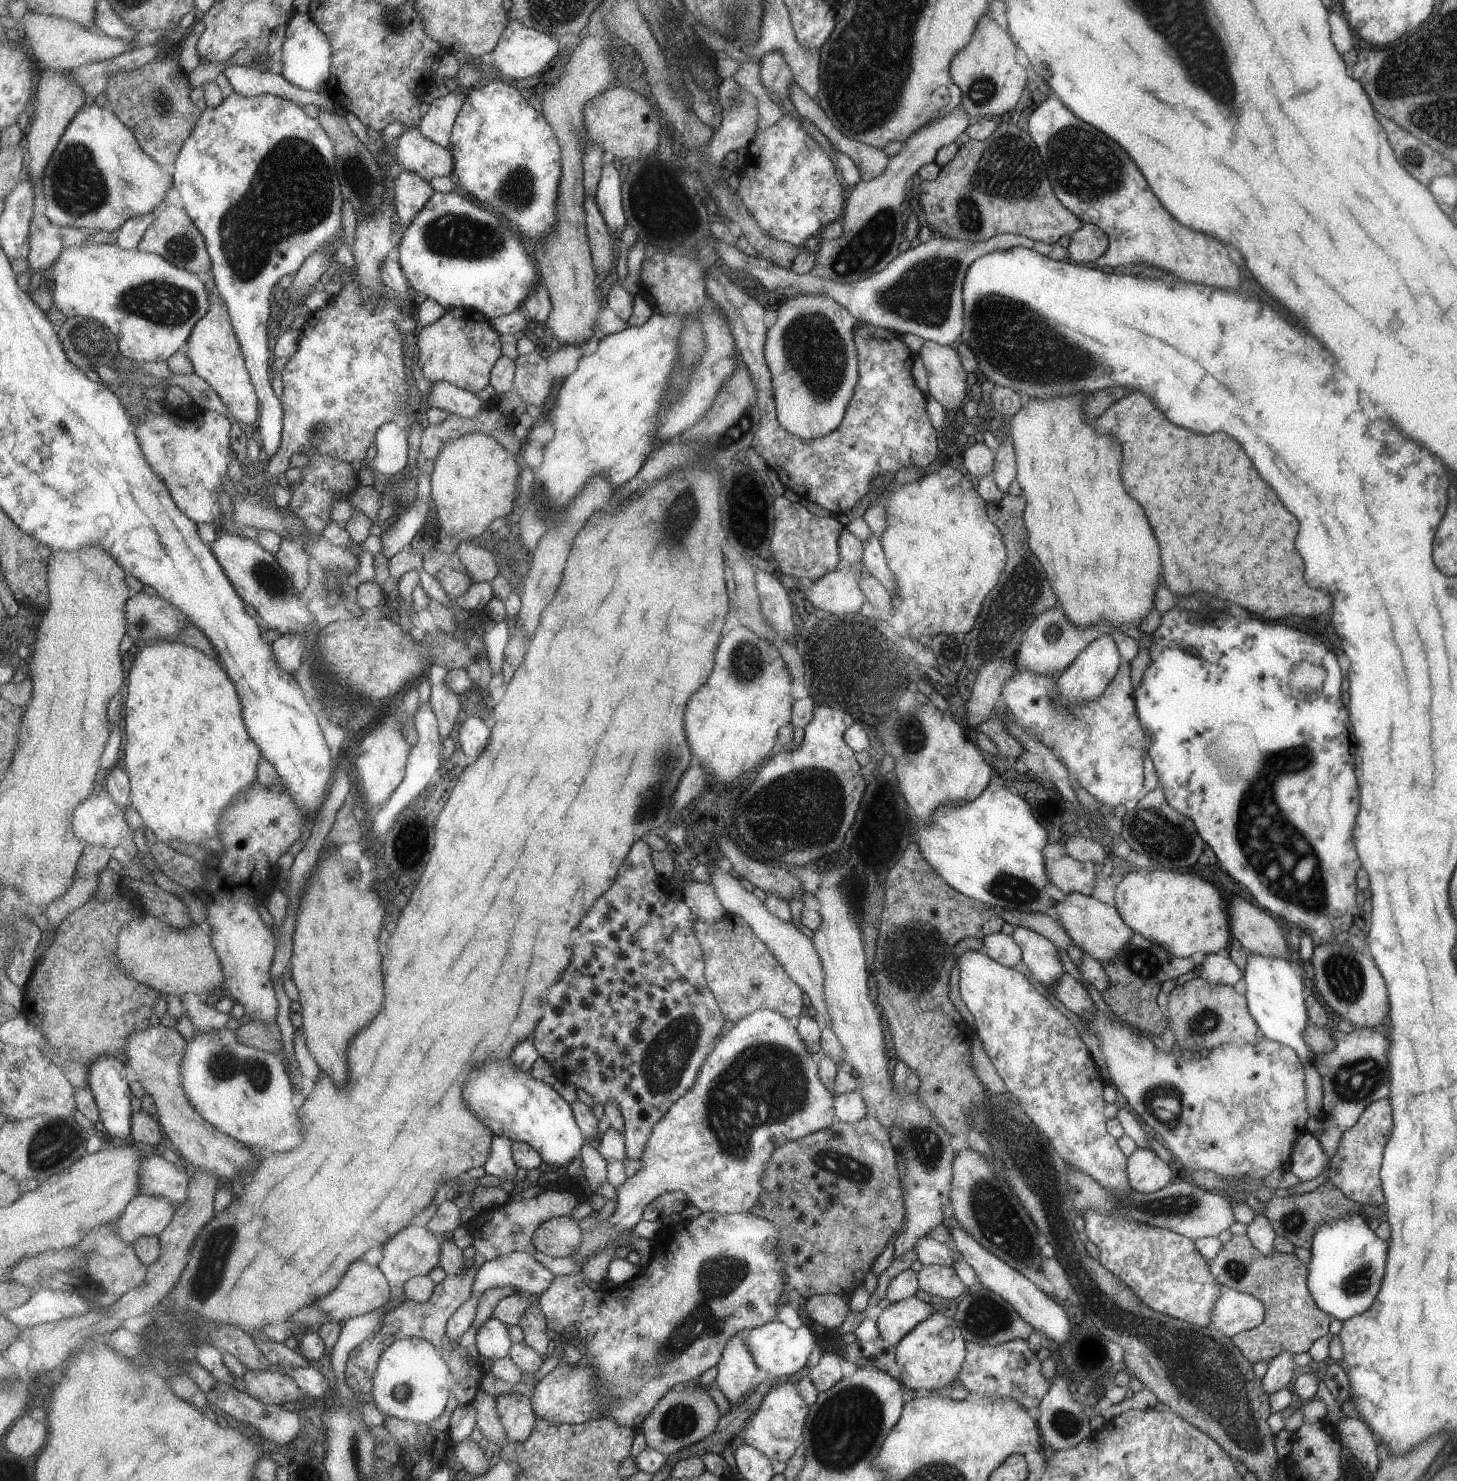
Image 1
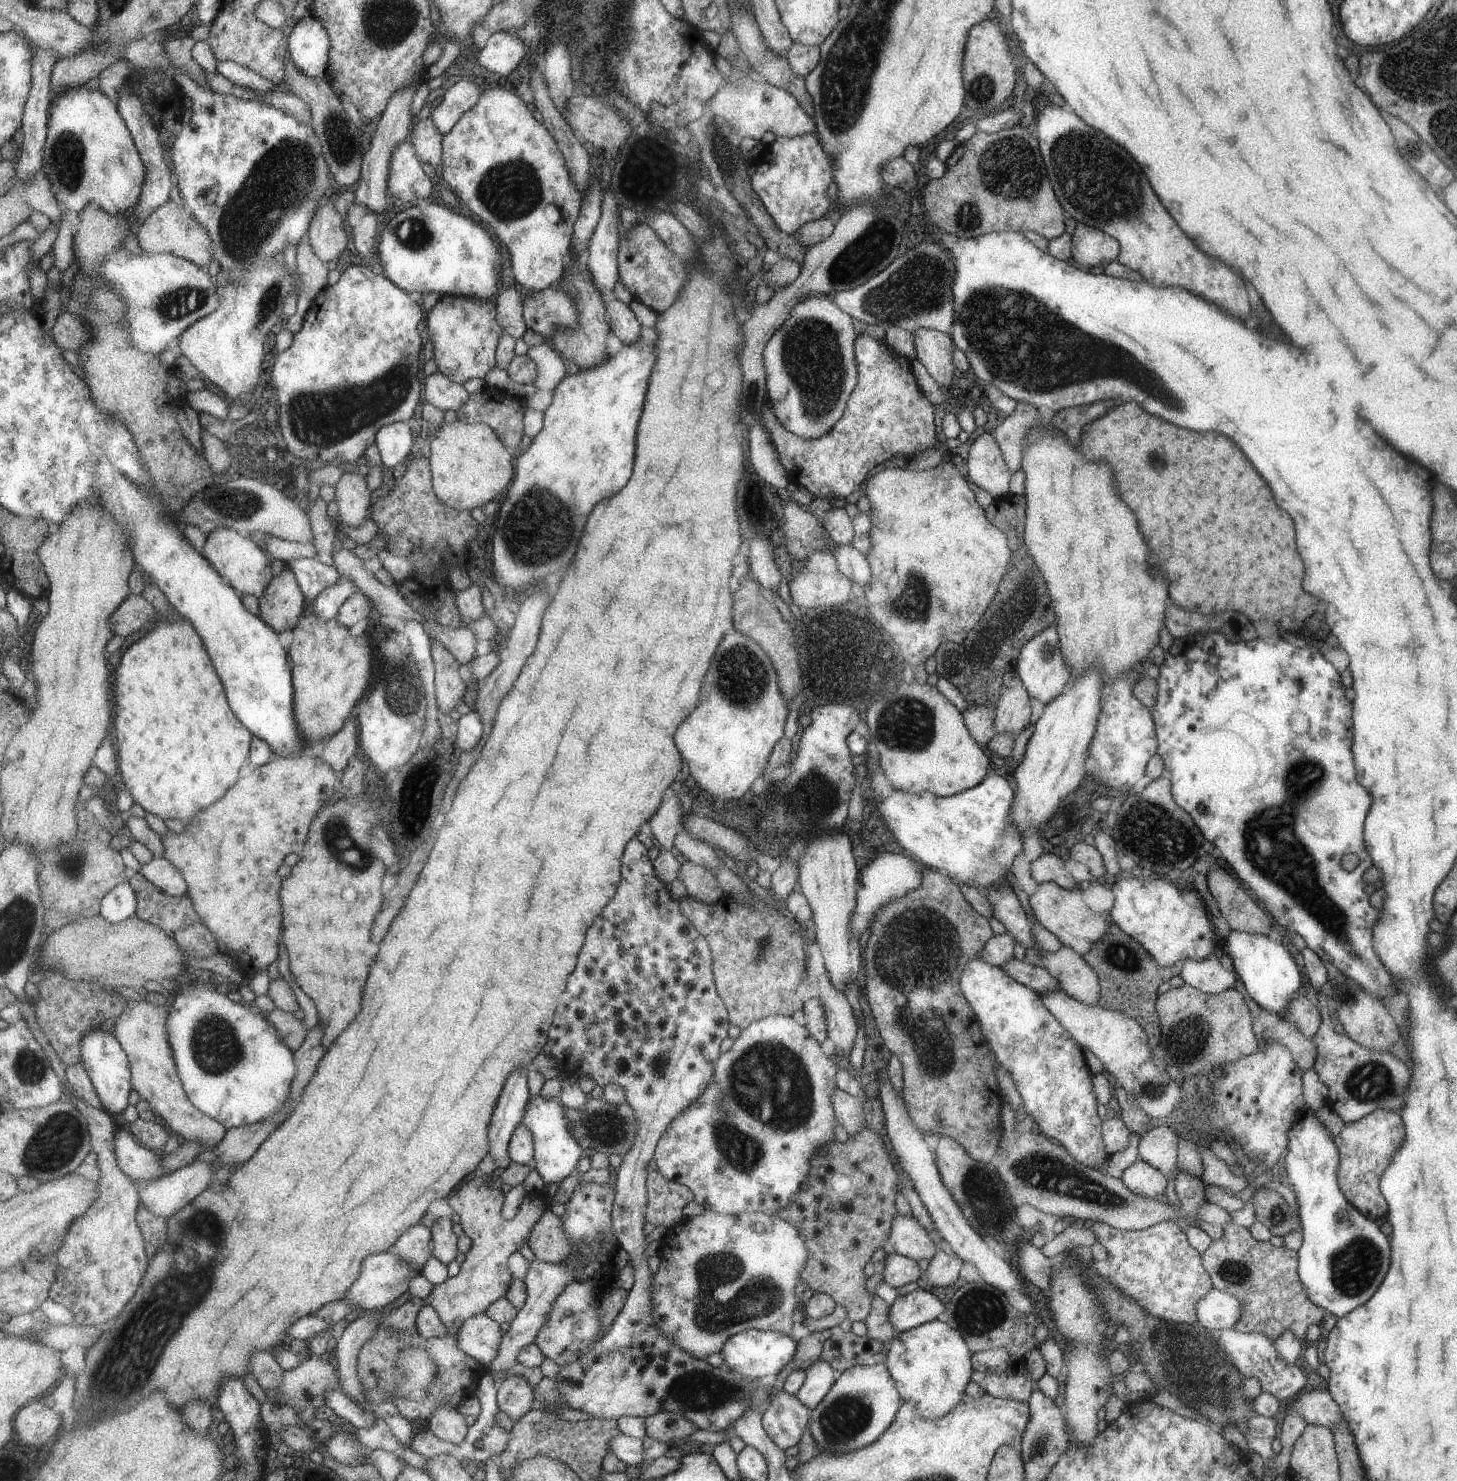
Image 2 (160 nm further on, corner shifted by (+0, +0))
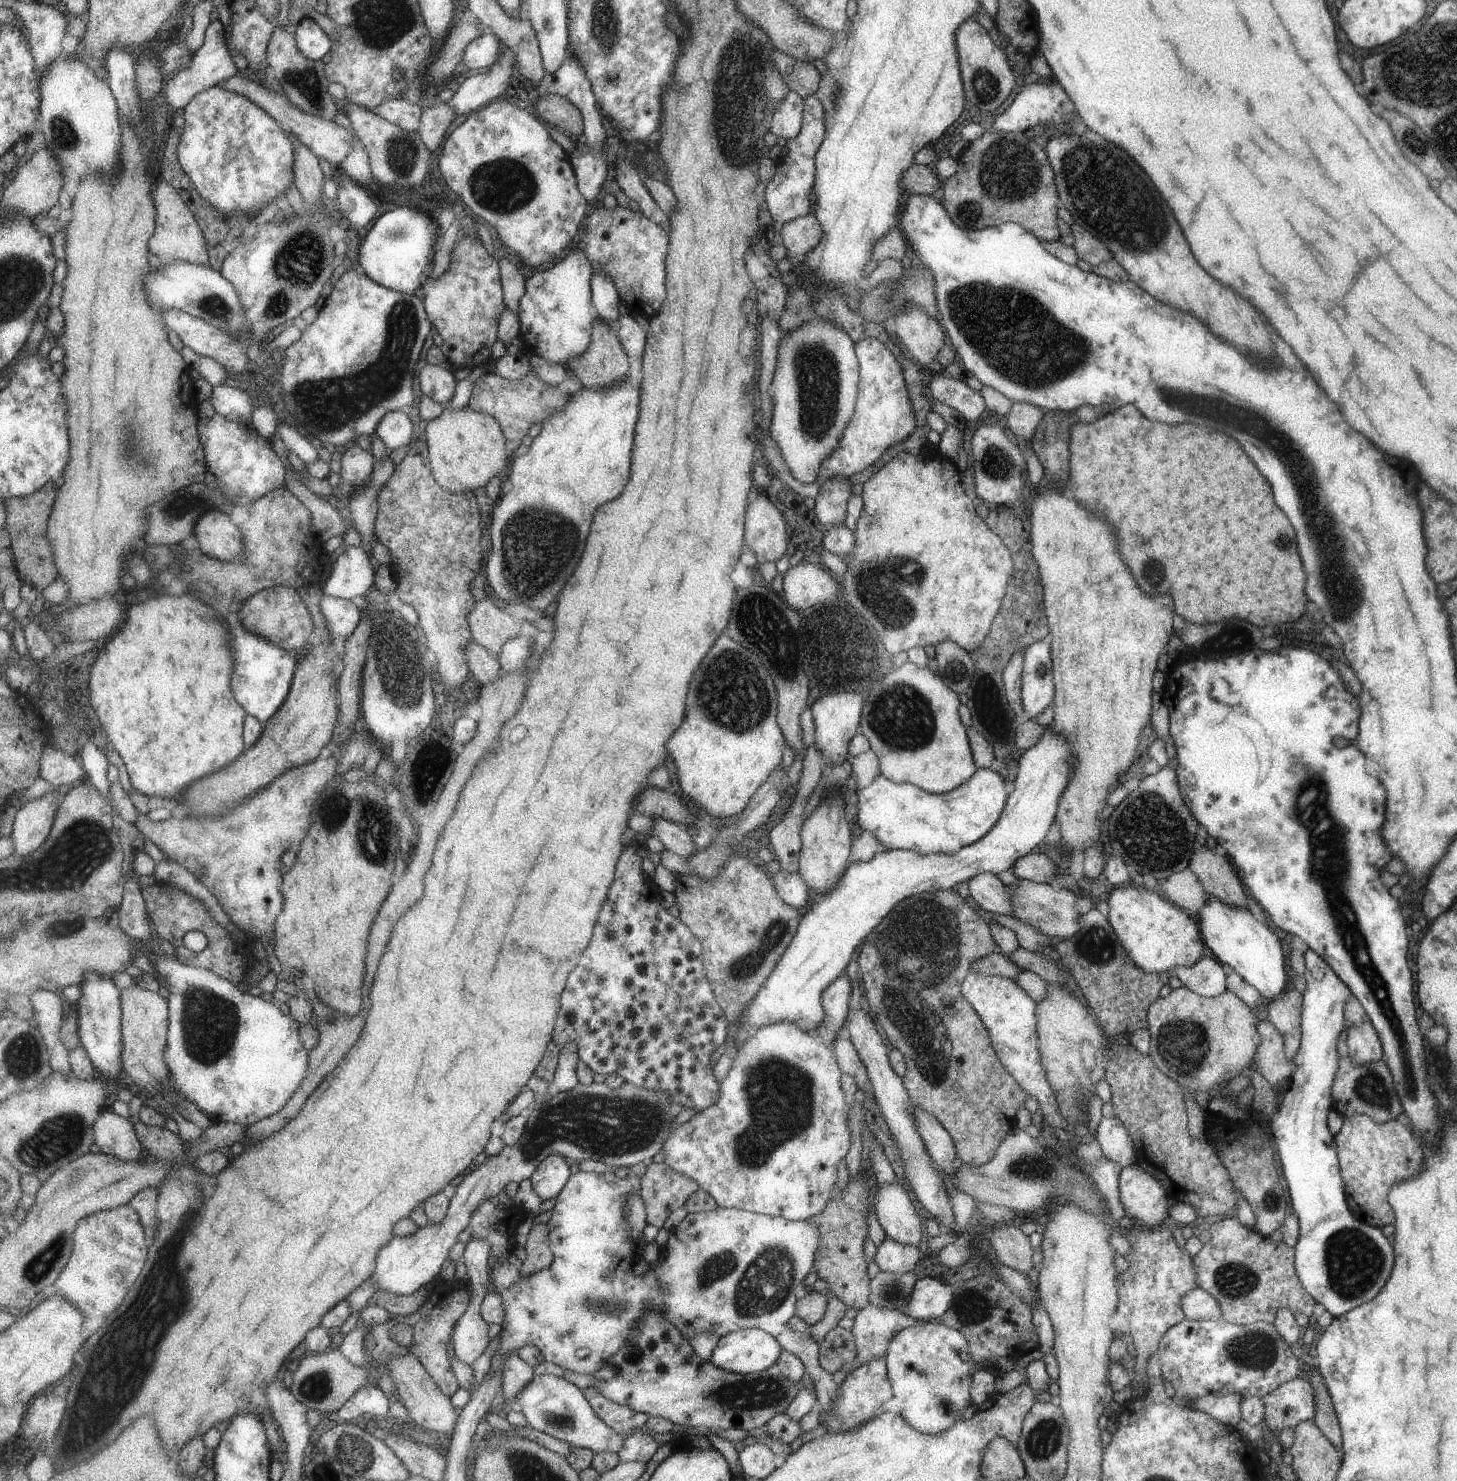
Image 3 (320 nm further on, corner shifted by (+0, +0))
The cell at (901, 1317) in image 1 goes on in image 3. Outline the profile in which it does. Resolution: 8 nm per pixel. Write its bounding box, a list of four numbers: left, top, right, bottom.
[903,1276,955,1322]

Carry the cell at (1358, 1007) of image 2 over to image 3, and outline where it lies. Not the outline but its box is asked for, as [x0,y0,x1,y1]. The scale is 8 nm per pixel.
[1346,1022,1384,1065]

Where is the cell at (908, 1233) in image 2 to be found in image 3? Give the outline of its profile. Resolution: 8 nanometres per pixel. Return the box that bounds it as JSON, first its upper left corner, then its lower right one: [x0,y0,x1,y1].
[872,1183,926,1248]

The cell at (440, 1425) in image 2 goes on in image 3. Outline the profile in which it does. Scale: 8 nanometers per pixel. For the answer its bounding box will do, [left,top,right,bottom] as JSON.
[388,1355,459,1433]

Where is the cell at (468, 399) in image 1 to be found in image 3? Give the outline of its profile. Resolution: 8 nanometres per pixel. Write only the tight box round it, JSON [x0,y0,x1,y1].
[419,363,457,406]

